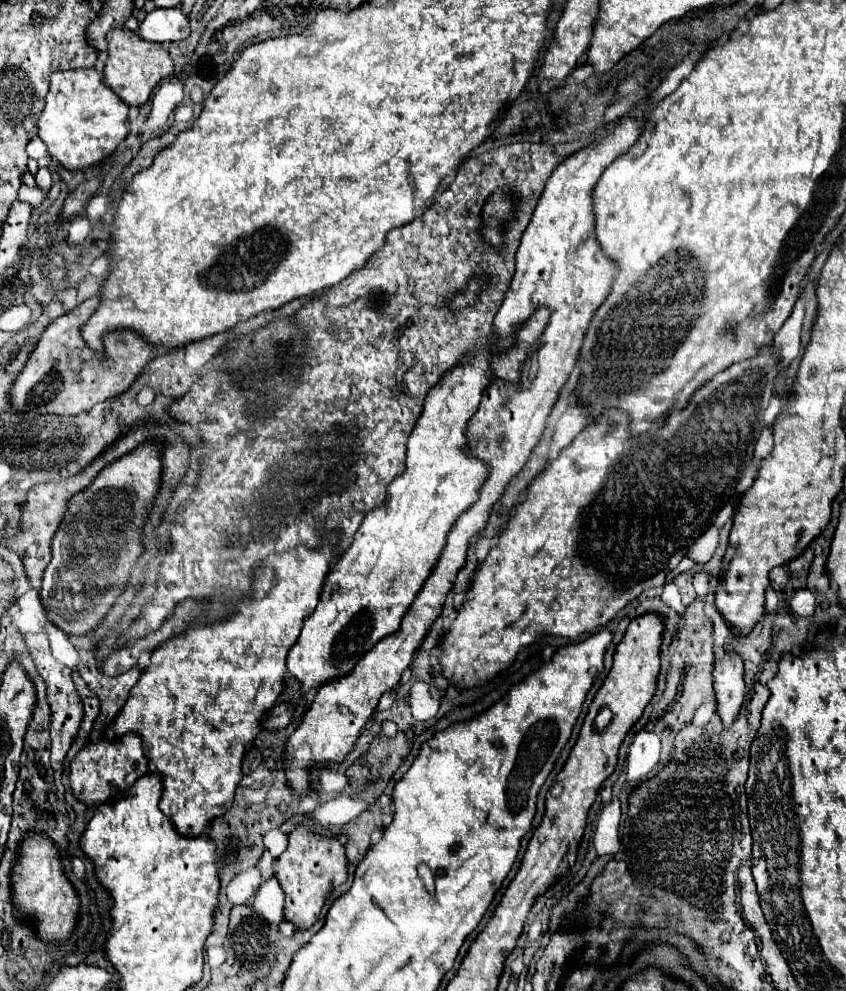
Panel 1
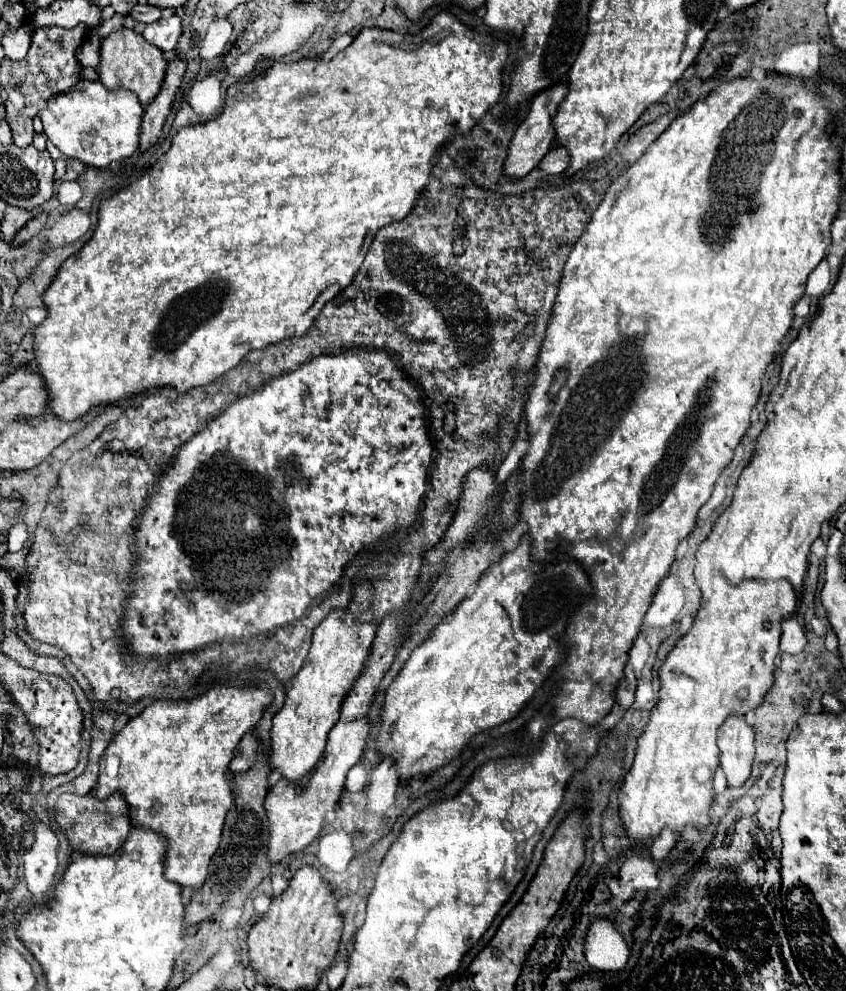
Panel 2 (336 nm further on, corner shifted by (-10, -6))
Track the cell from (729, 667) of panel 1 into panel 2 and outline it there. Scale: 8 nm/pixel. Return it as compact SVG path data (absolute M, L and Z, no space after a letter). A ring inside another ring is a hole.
M742 715L728 717L718 729L720 765L730 787L742 787L752 771L754 729Z

